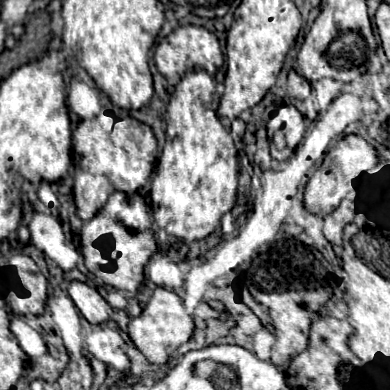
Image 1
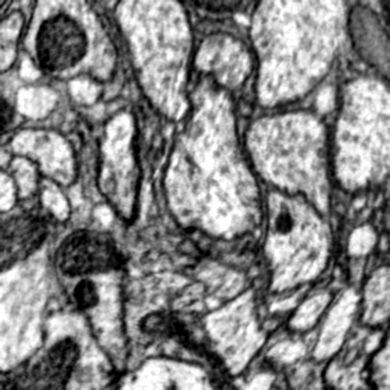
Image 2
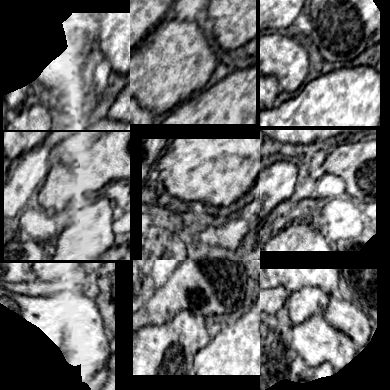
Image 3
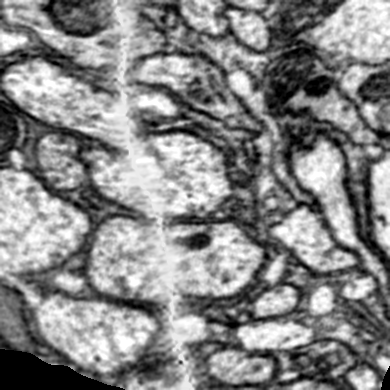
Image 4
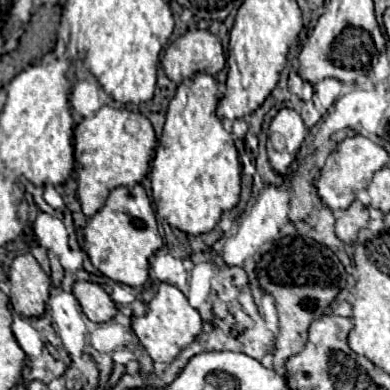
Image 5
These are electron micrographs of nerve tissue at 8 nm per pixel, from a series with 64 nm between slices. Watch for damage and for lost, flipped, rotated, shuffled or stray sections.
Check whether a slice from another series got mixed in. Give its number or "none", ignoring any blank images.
none

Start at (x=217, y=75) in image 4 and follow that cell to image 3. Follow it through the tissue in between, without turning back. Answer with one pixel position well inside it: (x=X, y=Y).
(x=273, y=186)

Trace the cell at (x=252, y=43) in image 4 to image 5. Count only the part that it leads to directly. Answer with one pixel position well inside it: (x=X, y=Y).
(x=347, y=227)

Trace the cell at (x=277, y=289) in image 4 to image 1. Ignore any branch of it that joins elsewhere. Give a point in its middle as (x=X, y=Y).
(x=90, y=302)

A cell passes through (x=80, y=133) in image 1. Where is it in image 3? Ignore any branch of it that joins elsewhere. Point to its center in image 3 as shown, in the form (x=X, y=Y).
(x=172, y=65)

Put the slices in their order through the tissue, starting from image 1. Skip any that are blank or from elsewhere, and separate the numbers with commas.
1, 5, 3, 2, 4

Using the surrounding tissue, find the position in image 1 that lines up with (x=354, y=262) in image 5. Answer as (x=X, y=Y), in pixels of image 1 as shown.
(x=343, y=261)

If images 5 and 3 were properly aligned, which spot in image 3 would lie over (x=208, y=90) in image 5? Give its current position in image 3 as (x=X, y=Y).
(x=266, y=91)

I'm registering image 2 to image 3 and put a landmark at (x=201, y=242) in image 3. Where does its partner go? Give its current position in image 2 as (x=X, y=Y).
(x=156, y=258)

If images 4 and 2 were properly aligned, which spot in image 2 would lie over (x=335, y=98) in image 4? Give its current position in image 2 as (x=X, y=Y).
(x=87, y=315)

